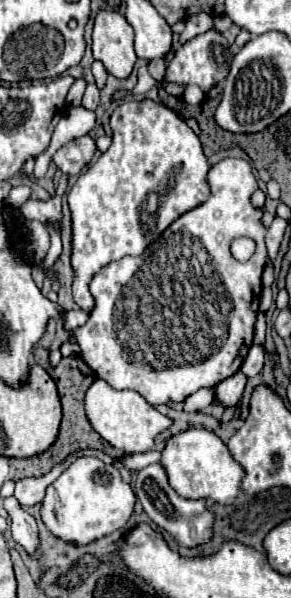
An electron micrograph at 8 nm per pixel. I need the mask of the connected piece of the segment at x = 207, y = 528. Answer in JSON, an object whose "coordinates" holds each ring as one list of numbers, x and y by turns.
{"coordinates":[[153,463,145,469,141,469,137,473,137,479,135,479,135,495,137,499,141,501,145,513,159,525,163,527,167,533,171,533,177,543,185,545,185,547,193,547,193,545,199,545,203,541,207,541,211,535,213,535,213,521,215,521,215,515,205,507,205,501,199,499,199,501,191,501,191,499,183,499,179,497,169,481,167,481,167,475,165,475,165,469,161,463]]}

